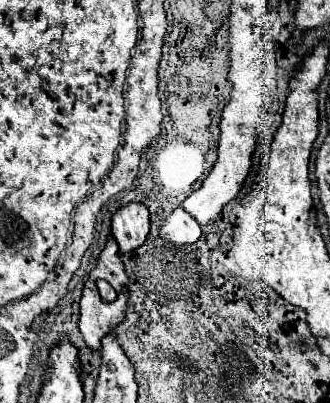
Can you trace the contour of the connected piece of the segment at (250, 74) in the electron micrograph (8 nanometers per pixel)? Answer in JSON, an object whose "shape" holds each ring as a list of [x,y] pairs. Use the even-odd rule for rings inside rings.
{"shape":[[[232,49],[234,65],[228,71],[228,79],[232,81],[232,93],[230,101],[224,107],[222,121],[220,121],[220,143],[218,143],[218,159],[206,181],[198,191],[194,191],[184,203],[182,209],[186,209],[202,227],[212,225],[218,215],[222,213],[222,207],[228,205],[240,191],[248,171],[250,171],[250,155],[256,143],[256,121],[262,115],[262,111],[270,103],[270,91],[262,77],[262,63],[264,63],[264,49]]]}

